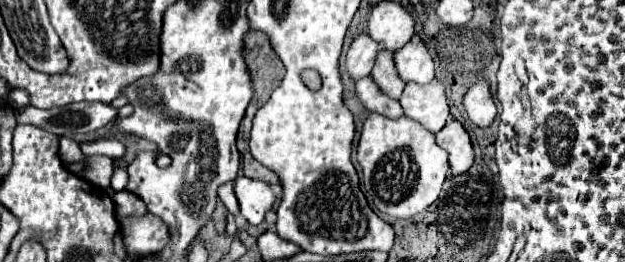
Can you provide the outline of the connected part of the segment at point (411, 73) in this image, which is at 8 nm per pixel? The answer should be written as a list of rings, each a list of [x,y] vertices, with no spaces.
[[[418,34],[412,36],[412,40],[394,54],[398,74],[404,82],[432,82],[434,80],[434,60],[422,42]]]

